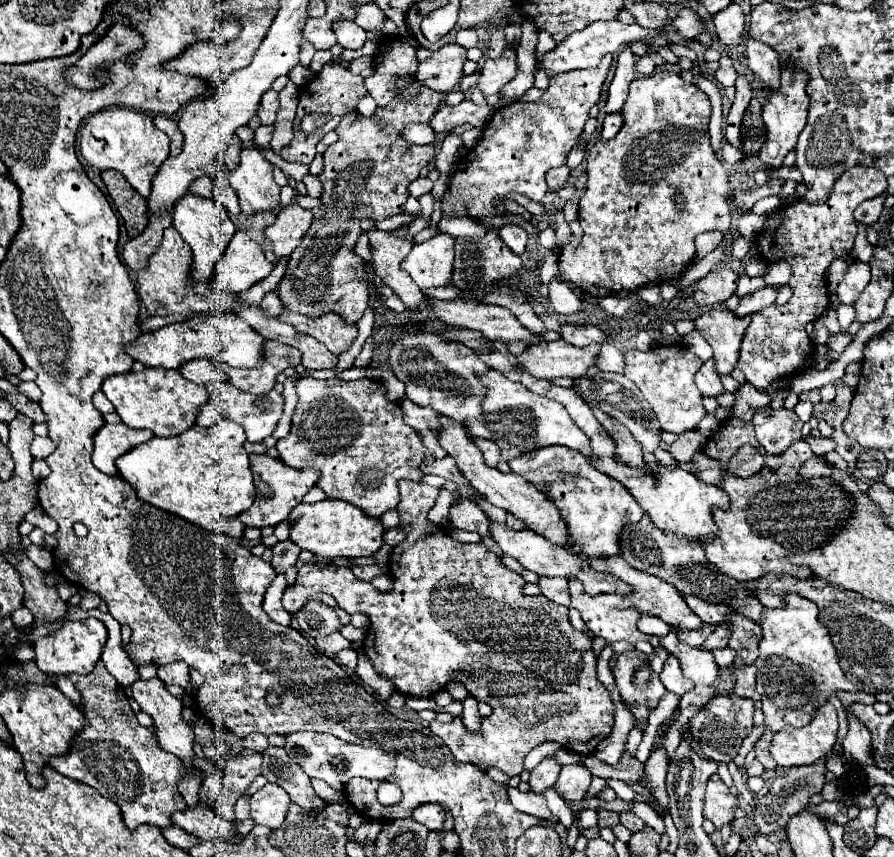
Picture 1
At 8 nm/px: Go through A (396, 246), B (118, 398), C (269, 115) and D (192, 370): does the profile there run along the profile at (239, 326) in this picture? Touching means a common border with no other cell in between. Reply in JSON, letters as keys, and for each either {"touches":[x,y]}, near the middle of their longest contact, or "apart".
{"A":"apart","B":{"touches":[162,368]},"C":"apart","D":{"touches":[191,359]}}

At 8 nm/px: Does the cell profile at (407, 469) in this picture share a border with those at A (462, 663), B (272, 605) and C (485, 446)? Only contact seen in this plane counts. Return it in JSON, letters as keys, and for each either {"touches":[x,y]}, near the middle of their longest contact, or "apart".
{"A":{"touches":[398,488]},"B":"apart","C":"apart"}

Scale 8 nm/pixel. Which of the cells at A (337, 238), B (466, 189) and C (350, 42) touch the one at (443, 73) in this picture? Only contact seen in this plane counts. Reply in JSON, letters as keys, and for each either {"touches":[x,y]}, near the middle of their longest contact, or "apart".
{"A":{"touches":[433,89]},"B":"apart","C":"apart"}

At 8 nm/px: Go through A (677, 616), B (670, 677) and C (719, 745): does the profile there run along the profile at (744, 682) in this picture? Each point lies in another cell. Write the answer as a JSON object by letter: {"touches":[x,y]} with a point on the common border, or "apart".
{"A":"apart","B":"apart","C":{"touches":[743,696]}}

